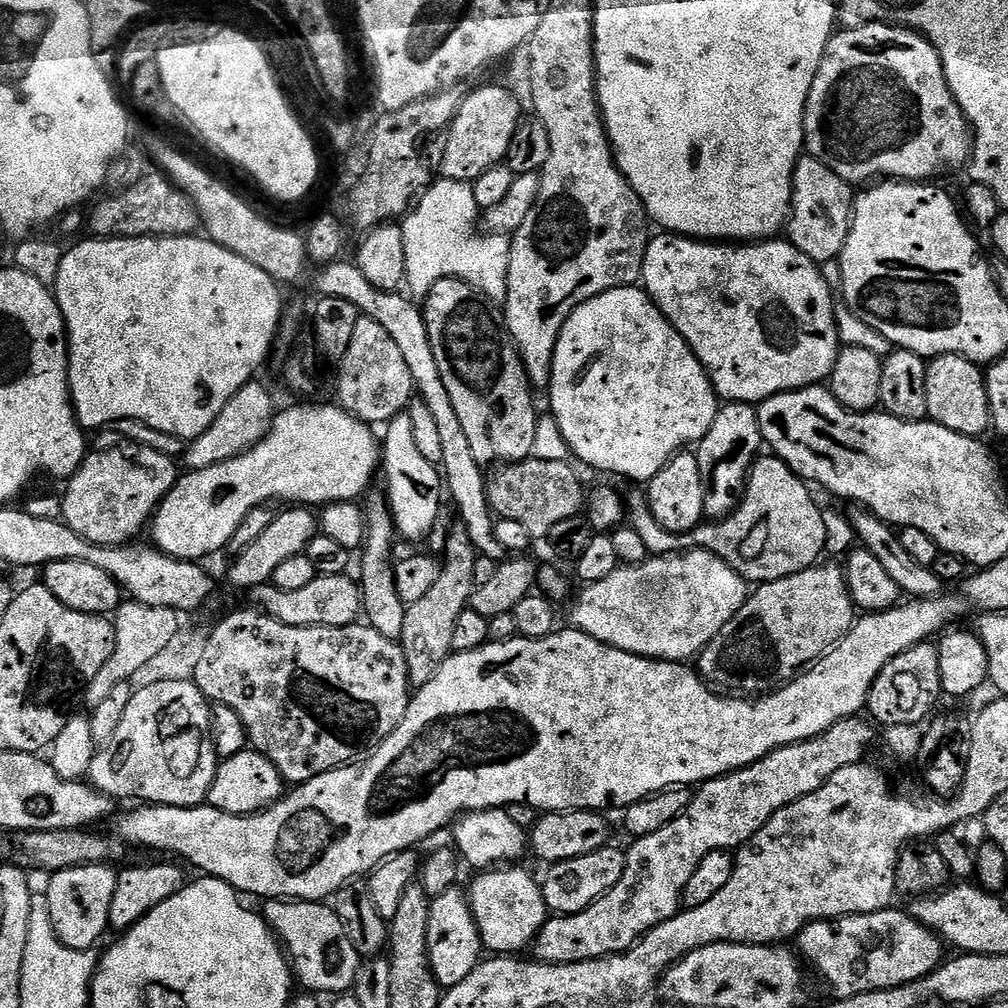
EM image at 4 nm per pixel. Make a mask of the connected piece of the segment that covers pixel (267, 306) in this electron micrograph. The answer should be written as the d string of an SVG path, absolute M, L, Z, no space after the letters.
M200 234L190 236L143 236L142 238L87 238L81 244L65 251L61 258L61 269L54 285L54 295L62 310L64 328L68 331L68 385L72 391L72 405L80 427L85 430L100 428L103 424L116 424L119 420L137 420L156 432L177 436L183 442L196 440L222 414L226 402L242 390L253 379L252 376L270 356L276 343L276 333L280 331L281 285L270 278L254 262L238 258L230 250L218 246L213 240Z

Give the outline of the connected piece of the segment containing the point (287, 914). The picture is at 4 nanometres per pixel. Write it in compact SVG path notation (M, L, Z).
M272 898L265 904L268 905L262 908L264 921L276 933L276 939L291 963L299 987L300 984L304 987L301 989L312 994L344 994L355 985L362 957L354 942L350 942L346 926L342 926L335 907L315 900L287 898Z

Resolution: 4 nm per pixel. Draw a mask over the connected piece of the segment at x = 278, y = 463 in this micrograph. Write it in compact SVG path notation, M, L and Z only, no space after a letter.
M304 404L301 408L288 408L277 411L272 418L272 425L266 434L266 438L262 438L251 448L248 452L243 452L240 456L230 458L226 462L222 462L218 466L210 466L203 468L197 472L189 471L188 476L181 475L176 481L176 485L170 490L170 494L166 494L164 501L160 503L160 507L156 509L154 519L150 524L150 533L152 532L151 543L159 548L161 552L168 556L173 556L179 560L194 560L197 562L203 561L203 556L212 556L215 552L220 552L223 548L227 549L232 543L232 535L234 530L238 530L238 526L242 526L242 518L246 518L246 514L250 514L250 510L259 508L261 506L271 505L271 500L288 500L284 502L291 502L296 506L323 506L326 504L333 504L334 502L342 502L343 500L350 500L353 502L359 501L360 495L368 488L368 483L372 480L372 475L377 475L378 469L382 464L382 448L378 443L378 436L376 436L371 427L365 424L363 420L357 420L355 416L350 415L339 406L324 404Z

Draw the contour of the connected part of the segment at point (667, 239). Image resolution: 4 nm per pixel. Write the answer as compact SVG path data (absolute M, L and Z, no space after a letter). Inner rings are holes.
M675 234L659 235L653 235L648 242L642 287L658 306L660 313L678 330L678 334L682 334L682 338L690 346L690 350L694 350L698 362L702 362L712 383L712 388L721 401L737 400L743 404L759 406L762 401L768 400L771 396L777 396L783 392L796 392L799 388L811 388L831 377L834 362L838 358L842 345L836 325L837 301L832 300L832 288L828 285L827 278L820 273L823 272L821 265L806 258L806 254L802 254L802 250L798 250L784 238L769 238L759 242L705 242Z

